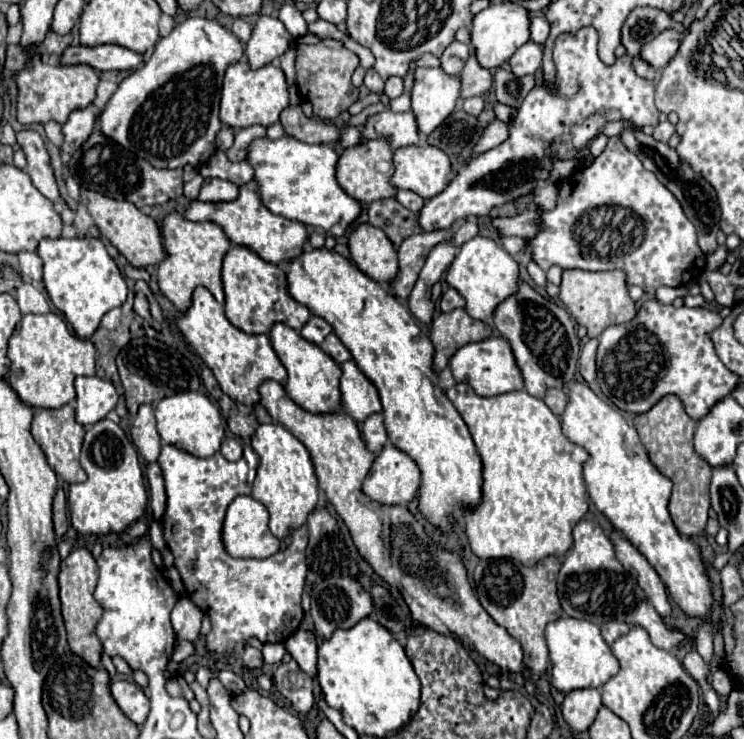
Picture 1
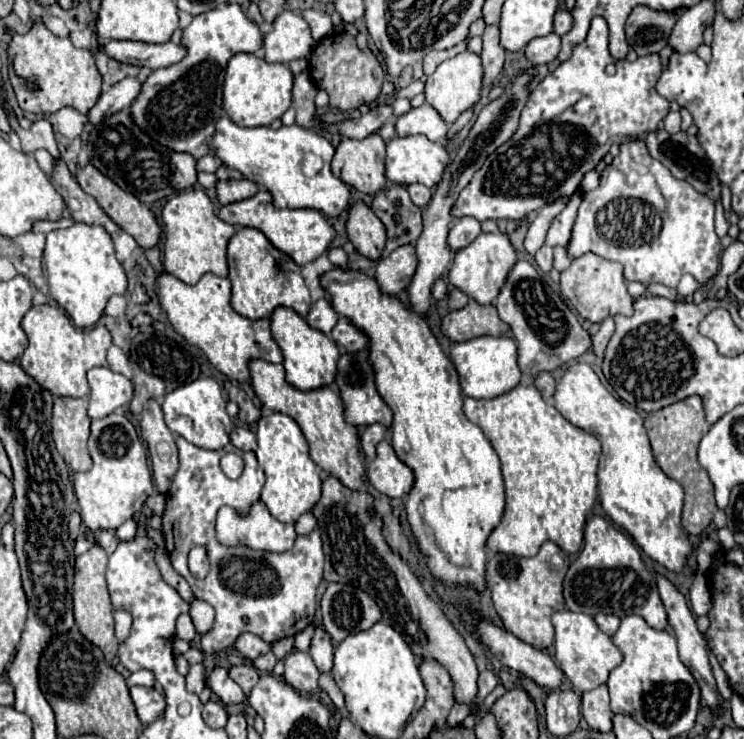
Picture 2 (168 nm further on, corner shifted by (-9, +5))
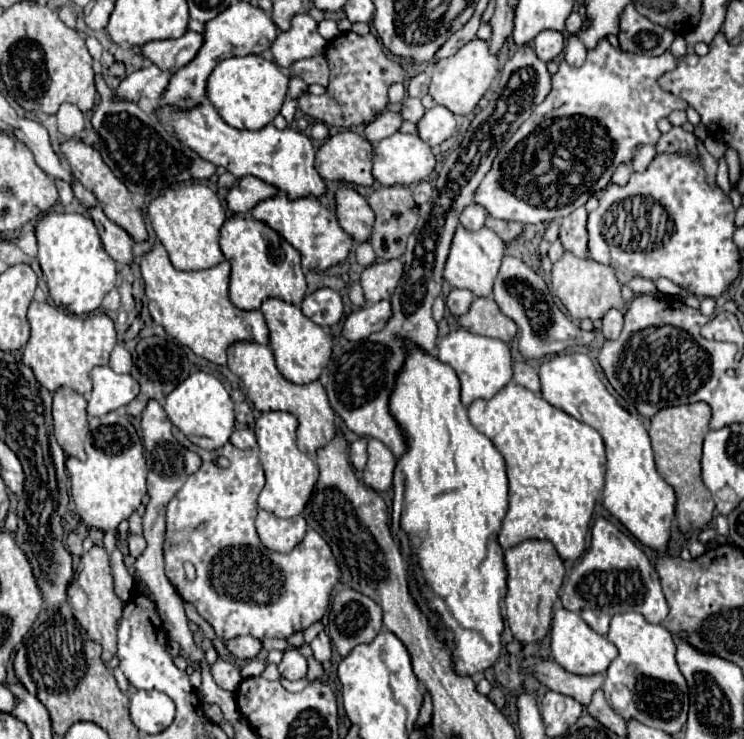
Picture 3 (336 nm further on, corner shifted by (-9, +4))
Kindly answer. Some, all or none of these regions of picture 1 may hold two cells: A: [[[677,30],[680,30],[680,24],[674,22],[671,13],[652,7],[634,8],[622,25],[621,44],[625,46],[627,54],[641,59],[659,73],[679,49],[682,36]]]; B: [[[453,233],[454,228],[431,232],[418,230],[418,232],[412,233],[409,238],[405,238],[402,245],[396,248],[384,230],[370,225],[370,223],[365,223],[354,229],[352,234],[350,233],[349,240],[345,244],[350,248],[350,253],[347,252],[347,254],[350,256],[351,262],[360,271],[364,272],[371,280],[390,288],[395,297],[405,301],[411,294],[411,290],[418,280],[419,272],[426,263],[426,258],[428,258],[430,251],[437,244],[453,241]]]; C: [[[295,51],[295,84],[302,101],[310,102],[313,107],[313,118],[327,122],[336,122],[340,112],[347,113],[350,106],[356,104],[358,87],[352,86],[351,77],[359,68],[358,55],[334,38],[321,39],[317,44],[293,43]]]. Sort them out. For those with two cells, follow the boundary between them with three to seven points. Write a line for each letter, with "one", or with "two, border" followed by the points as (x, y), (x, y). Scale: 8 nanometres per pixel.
A: two, border (676, 31), (670, 28), (663, 29), (640, 48), (639, 57)
B: two, border (397, 248), (398, 273), (390, 283), (390, 287)
C: one

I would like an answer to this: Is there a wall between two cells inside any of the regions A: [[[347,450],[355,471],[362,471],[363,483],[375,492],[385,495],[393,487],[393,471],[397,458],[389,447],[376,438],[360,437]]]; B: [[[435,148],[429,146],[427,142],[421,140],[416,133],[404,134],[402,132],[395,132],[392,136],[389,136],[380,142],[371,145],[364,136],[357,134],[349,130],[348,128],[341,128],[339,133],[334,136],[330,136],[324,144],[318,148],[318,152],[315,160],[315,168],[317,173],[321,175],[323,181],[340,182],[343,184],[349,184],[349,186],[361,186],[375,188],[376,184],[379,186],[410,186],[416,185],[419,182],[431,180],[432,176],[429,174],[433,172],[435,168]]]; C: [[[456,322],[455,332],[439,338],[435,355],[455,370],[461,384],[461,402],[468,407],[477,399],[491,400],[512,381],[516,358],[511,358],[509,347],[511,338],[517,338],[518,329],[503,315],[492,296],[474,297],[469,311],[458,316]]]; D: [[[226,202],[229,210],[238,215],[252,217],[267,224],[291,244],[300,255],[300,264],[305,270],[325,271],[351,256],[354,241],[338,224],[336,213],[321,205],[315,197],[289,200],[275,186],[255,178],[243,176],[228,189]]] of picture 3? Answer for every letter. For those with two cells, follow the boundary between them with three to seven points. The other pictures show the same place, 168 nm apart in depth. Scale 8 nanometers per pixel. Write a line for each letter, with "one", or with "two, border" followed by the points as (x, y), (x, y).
A: two, border (368, 438), (366, 445), (367, 458), (363, 471)
B: two, border (374, 145), (372, 147), (373, 160), (371, 172), (377, 183)
C: two, border (456, 326), (463, 327), (472, 333), (497, 337), (510, 344)
D: two, border (278, 191), (275, 195), (261, 199), (247, 215)

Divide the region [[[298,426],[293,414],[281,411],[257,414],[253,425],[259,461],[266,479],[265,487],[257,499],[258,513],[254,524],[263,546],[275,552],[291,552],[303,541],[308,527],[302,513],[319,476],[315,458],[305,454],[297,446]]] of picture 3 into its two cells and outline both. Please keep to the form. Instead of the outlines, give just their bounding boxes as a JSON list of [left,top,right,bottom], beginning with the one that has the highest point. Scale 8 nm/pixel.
[[253,411,319,519],[254,509,308,553]]

